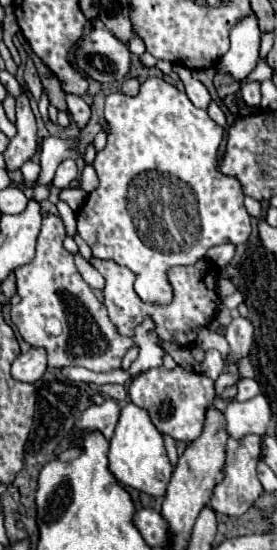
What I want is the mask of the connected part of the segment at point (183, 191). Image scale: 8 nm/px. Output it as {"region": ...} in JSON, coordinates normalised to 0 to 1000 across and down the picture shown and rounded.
{"region":[[[567,138],[531,142],[495,175],[394,171],[379,182],[379,218],[401,229],[401,244],[386,247],[386,265],[336,295],[365,335],[285,382],[278,418],[343,469],[408,473],[495,498],[495,520],[523,524],[523,531],[495,531],[516,545],[596,553],[617,545],[603,516],[603,491],[617,484],[704,480],[755,451],[812,440],[877,444],[906,425],[906,396],[877,375],[870,335],[791,309],[791,269],[812,236],[740,200],[704,196],[675,171],[653,171],[625,153]]]}

